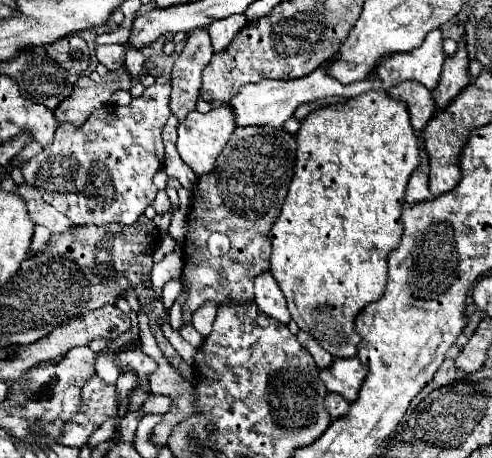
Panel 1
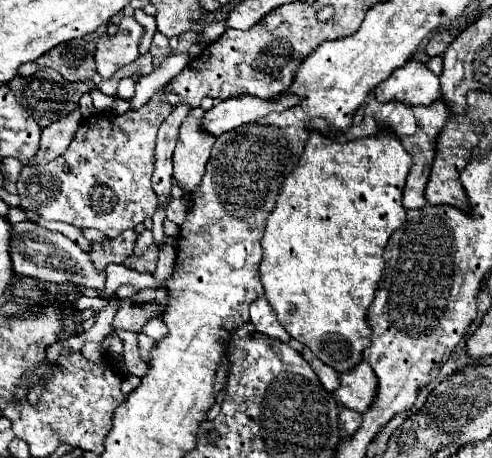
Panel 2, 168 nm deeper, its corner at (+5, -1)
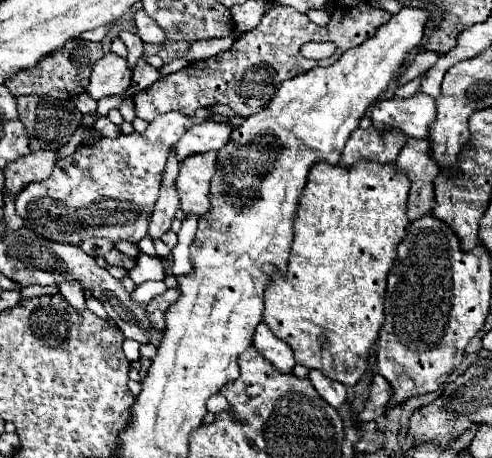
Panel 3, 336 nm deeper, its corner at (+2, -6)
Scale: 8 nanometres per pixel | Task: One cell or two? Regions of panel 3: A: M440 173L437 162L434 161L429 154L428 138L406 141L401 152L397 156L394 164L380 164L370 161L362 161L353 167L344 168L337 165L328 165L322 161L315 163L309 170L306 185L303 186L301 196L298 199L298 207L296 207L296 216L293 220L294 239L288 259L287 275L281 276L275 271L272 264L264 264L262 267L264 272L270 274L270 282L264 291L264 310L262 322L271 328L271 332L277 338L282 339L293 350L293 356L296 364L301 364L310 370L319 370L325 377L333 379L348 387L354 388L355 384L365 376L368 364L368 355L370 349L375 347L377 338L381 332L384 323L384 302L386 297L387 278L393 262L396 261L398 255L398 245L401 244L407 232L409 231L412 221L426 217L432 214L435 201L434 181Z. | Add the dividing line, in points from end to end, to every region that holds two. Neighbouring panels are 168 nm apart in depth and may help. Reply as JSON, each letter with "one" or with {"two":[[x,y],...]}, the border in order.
{"A":{"two":[[395,164],[395,167],[409,181],[406,215],[410,222]]}}

